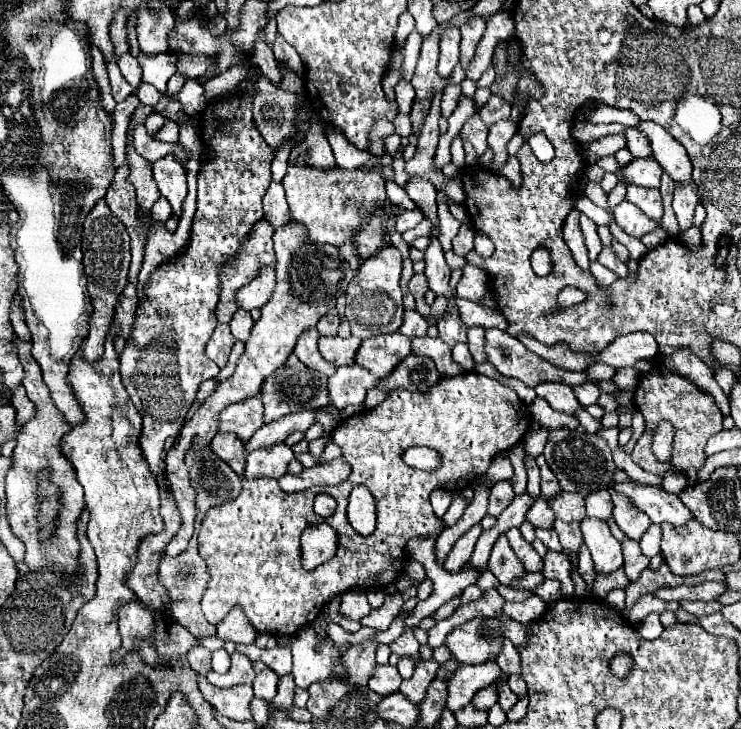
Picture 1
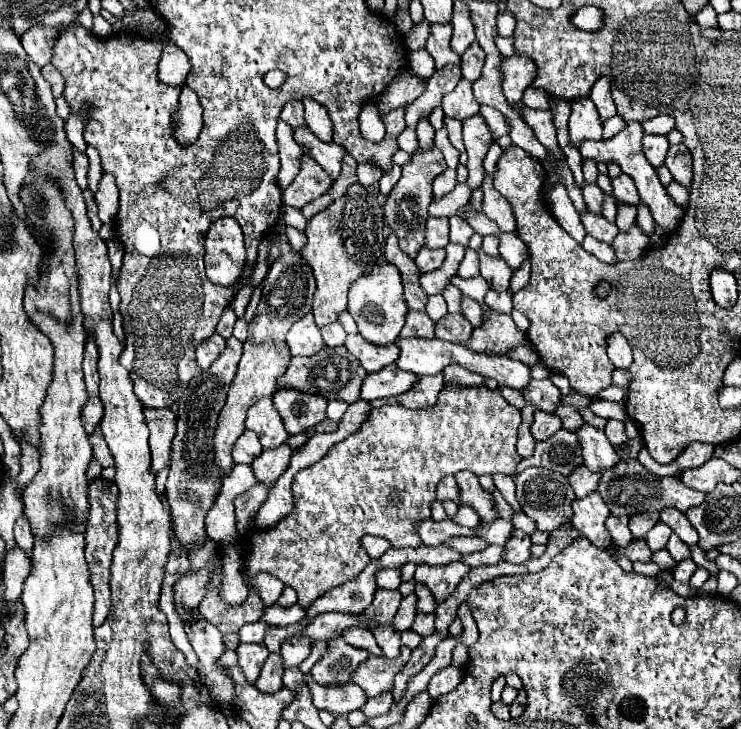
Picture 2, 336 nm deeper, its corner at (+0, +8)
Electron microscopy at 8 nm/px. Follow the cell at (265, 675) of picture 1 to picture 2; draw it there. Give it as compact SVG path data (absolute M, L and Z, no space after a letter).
M269 654L267 662L261 668L261 674L255 682L255 688L259 688L261 692L273 694L279 692L281 686L281 678L283 678L283 659L280 654Z

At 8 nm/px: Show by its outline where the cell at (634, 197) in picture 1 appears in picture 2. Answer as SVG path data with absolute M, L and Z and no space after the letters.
M629 122L617 136L609 138L609 140L585 140L581 142L579 146L579 152L585 160L595 160L595 162L615 162L625 174L629 174L633 180L635 180L635 186L639 190L639 196L641 200L649 206L655 222L665 230L665 232L671 232L679 226L685 210L681 206L677 206L671 196L667 194L665 186L659 182L659 176L655 172L653 166L649 166L643 150L641 150L641 138L643 138L643 128L639 122Z

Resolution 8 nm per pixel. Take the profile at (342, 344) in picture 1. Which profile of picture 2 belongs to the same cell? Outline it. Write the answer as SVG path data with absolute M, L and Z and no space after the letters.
M349 334L345 340L345 348L349 350L349 354L353 354L361 362L361 366L367 372L377 372L377 370L385 368L387 364L393 364L399 354L397 344L375 346L375 344L369 344L367 340L363 340L361 334Z

